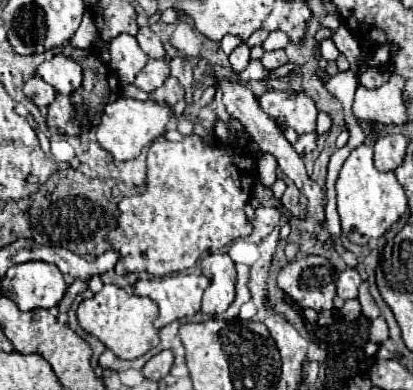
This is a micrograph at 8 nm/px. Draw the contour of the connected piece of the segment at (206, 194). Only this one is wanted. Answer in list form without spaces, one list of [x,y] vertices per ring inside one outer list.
[[[229,118],[227,130],[231,136],[231,144],[207,144],[201,136],[191,134],[181,142],[153,142],[147,152],[147,180],[145,192],[137,196],[123,198],[119,202],[119,218],[117,226],[107,234],[107,242],[111,250],[119,254],[119,262],[115,264],[115,272],[119,276],[125,274],[149,274],[149,276],[165,276],[173,272],[181,272],[193,268],[195,262],[205,252],[217,252],[235,238],[249,236],[253,226],[245,216],[245,204],[249,204],[255,182],[257,182],[257,156],[249,152],[251,140],[239,148],[239,138],[247,134],[243,124],[235,118]]]

